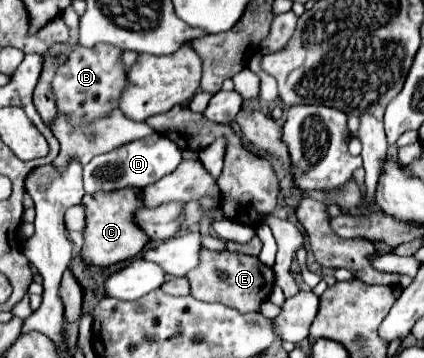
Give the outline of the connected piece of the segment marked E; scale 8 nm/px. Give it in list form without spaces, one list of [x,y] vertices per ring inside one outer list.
[[[201,247],[199,265],[187,275],[191,285],[191,295],[205,303],[221,303],[225,307],[233,307],[239,313],[259,311],[261,303],[269,299],[275,275],[271,267],[265,267],[257,257],[231,253],[231,251],[211,251]]]

